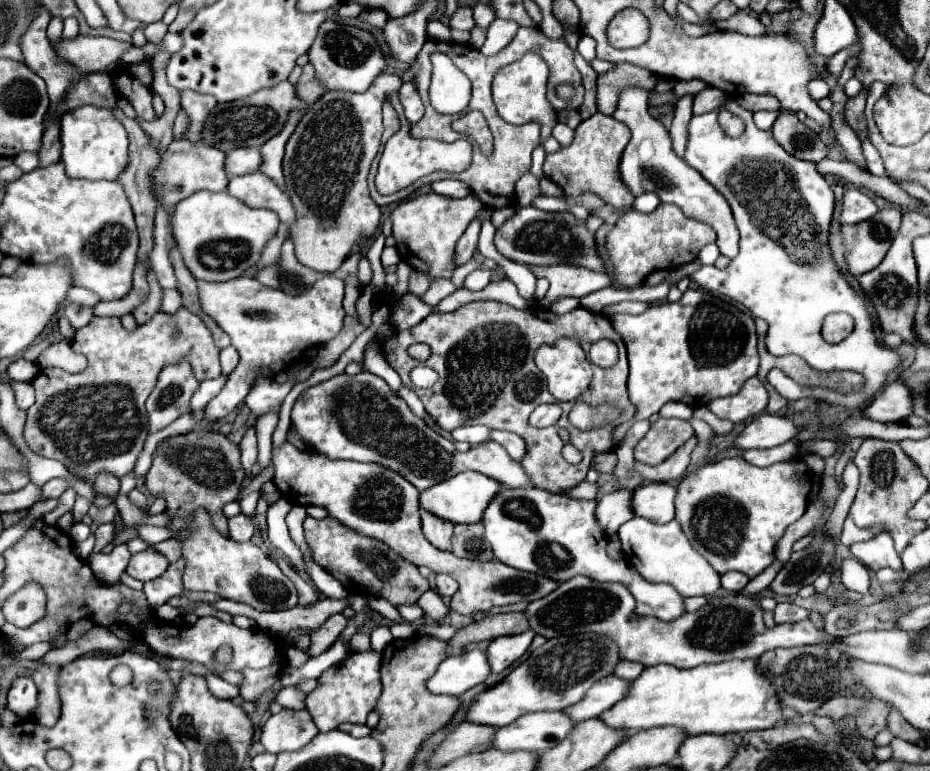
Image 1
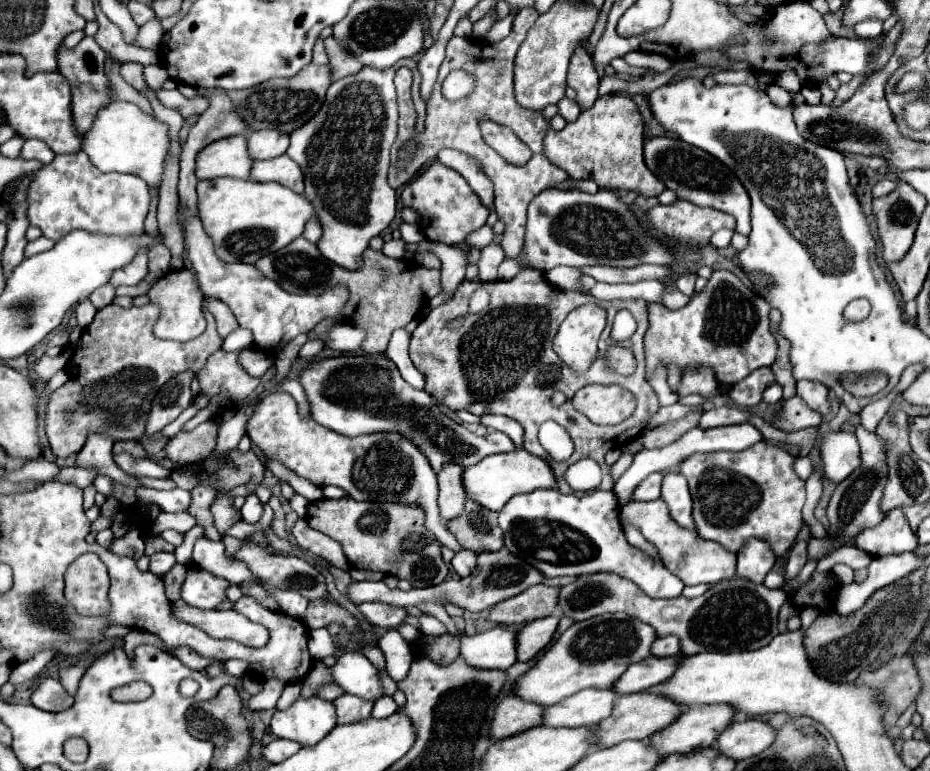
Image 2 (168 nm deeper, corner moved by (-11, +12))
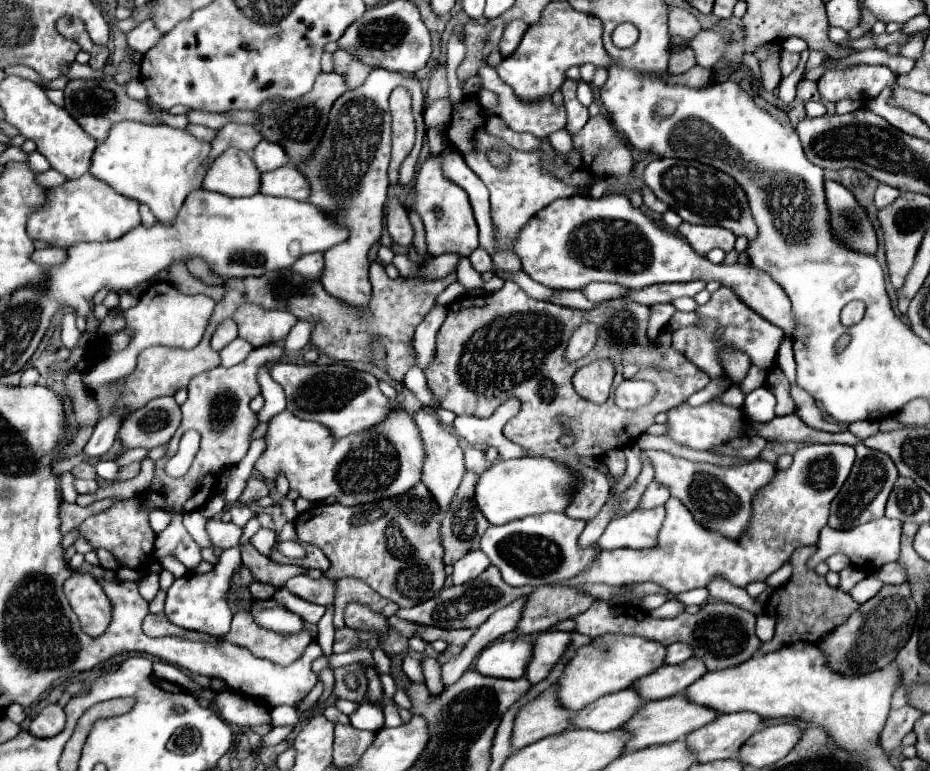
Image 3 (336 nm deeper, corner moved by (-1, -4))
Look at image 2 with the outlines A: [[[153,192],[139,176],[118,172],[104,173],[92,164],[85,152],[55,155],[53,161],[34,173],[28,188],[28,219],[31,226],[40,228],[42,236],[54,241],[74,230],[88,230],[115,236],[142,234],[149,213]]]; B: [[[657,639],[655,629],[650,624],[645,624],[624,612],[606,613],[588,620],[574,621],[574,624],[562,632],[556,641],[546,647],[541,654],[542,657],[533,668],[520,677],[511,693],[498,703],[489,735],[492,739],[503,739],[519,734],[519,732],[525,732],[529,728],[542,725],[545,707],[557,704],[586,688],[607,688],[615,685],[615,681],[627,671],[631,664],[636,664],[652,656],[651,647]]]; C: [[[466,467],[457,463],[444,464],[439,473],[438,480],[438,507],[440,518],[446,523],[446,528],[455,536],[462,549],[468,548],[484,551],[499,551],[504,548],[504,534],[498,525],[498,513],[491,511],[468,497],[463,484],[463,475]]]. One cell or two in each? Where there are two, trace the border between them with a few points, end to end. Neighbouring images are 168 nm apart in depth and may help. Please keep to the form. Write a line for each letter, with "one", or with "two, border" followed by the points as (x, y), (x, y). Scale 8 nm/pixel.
A: one
B: two, border (511, 692), (514, 692), (523, 699), (540, 703), (544, 707)
C: two, border (468, 497), (464, 501), (462, 511), (454, 518), (445, 522)

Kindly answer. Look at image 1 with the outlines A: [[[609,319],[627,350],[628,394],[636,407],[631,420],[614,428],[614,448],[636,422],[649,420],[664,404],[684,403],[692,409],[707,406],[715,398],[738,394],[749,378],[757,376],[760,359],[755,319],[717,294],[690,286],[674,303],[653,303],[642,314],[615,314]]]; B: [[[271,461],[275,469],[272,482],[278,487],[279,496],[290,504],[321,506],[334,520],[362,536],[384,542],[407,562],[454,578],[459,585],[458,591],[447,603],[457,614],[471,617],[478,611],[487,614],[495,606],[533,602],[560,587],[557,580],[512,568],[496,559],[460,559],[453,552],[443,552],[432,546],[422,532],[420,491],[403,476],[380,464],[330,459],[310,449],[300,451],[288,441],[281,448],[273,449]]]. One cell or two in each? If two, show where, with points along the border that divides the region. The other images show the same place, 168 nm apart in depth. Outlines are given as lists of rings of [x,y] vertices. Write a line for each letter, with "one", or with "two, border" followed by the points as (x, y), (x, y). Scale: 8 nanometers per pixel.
A: one
B: one

